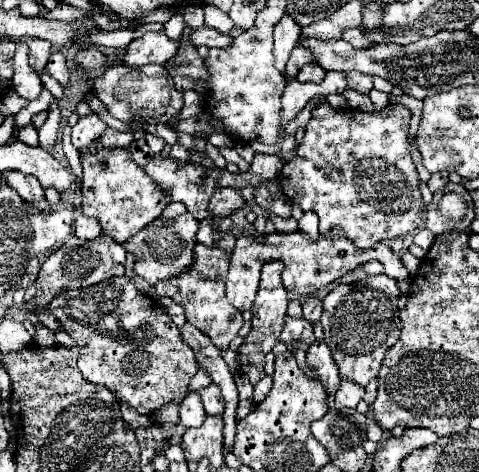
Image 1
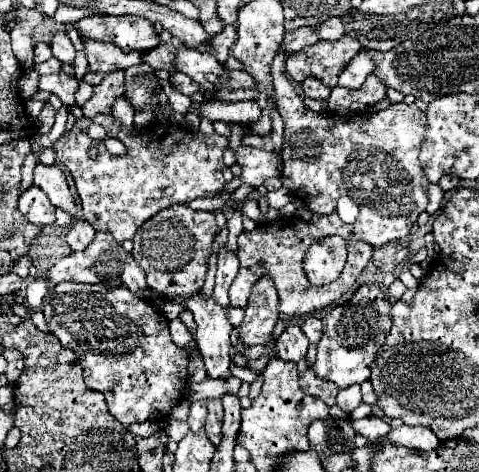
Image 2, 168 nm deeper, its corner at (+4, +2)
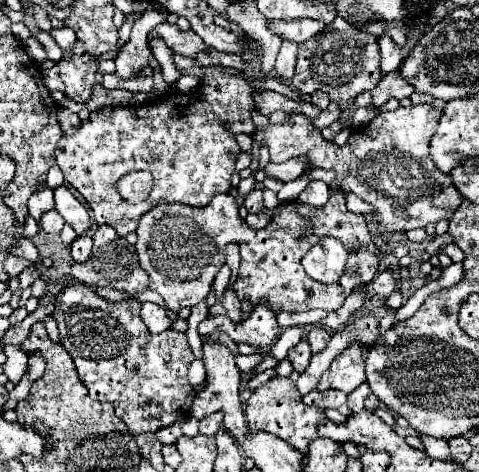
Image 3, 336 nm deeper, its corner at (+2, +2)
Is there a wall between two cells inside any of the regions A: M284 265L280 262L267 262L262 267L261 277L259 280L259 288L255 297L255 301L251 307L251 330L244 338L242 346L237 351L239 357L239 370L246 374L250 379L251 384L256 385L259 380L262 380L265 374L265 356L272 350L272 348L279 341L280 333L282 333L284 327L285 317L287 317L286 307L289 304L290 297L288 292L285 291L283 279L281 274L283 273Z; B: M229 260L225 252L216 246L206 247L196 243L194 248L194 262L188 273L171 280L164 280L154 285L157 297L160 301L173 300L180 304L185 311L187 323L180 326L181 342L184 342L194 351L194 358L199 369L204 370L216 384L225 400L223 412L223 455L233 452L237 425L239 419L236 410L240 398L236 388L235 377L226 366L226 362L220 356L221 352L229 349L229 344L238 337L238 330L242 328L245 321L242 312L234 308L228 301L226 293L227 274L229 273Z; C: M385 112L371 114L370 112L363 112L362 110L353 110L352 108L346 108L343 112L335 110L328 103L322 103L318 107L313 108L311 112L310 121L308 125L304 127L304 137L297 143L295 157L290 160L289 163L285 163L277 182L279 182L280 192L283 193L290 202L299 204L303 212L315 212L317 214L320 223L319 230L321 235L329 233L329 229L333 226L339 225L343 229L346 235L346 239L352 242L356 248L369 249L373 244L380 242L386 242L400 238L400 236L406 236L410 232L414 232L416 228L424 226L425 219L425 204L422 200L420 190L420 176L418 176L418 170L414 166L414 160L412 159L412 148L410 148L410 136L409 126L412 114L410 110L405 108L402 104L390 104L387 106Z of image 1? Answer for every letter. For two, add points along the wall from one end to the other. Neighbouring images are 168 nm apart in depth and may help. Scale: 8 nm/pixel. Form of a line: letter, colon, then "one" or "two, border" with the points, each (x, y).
A: one
B: two, border (187, 323), (189, 322), (197, 327), (220, 352)
C: one

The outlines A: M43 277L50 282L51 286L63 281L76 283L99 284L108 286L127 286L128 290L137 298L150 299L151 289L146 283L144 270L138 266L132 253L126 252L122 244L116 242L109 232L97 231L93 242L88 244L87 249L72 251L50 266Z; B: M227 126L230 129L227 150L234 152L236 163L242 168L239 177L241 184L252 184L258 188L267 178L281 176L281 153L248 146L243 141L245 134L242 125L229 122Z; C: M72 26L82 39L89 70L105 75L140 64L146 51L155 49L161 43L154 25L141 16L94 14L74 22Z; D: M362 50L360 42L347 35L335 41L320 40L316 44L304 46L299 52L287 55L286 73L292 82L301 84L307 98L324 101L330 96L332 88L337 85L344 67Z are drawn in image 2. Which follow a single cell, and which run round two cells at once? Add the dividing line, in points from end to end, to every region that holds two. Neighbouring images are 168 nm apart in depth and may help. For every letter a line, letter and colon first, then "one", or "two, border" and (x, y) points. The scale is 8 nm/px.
A: one
B: one
C: two, border (82, 39), (88, 37), (107, 41), (117, 45), (124, 51), (134, 49), (145, 51)
D: two, border (301, 83), (307, 76), (315, 76), (331, 88)

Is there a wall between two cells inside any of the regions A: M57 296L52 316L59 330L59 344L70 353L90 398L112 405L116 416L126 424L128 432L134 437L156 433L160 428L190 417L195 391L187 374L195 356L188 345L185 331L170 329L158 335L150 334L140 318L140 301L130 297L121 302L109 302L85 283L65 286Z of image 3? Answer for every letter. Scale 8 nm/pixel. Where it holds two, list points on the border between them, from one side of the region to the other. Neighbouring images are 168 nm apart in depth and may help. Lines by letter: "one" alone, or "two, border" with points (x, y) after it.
A: one

